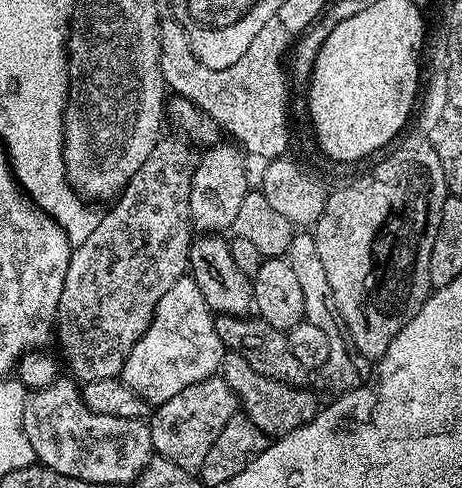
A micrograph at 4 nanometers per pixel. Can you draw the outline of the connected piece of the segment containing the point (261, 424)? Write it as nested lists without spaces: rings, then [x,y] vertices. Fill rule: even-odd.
[[[235,351],[223,354],[220,378],[236,393],[244,414],[256,421],[256,429],[268,437],[287,435],[292,433],[292,429],[300,429],[300,425],[308,425],[320,410],[320,402],[310,389],[284,385],[280,381],[272,381],[272,377],[264,377],[264,373],[256,373],[256,369],[252,369],[252,365],[248,365],[248,361]]]

